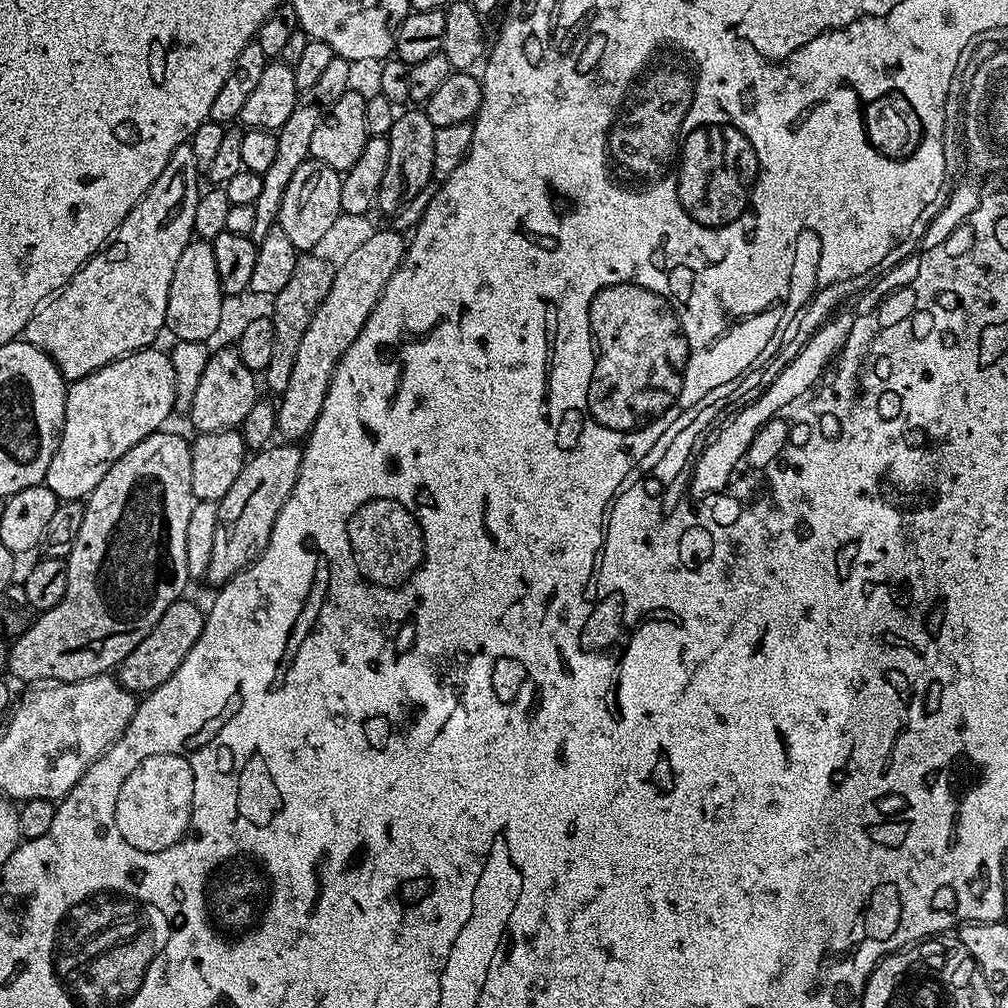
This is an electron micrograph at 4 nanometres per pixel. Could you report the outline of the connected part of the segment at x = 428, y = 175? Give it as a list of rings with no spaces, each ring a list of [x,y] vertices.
[[[412,110],[416,112],[401,111],[392,124],[392,129],[388,131],[388,145],[390,146],[390,162],[386,166],[386,175],[382,177],[382,186],[378,190],[376,208],[384,212],[396,212],[403,204],[408,204],[428,183],[433,183],[434,177],[434,138],[436,137],[436,127],[434,122],[423,110]]]

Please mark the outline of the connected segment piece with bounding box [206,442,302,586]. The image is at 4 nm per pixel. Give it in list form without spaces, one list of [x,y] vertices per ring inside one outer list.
[[[280,442],[257,451],[234,478],[234,486],[216,504],[218,530],[214,530],[214,550],[210,553],[207,583],[223,586],[239,572],[249,568],[266,550],[274,522],[290,494],[300,473],[301,449],[292,442]]]

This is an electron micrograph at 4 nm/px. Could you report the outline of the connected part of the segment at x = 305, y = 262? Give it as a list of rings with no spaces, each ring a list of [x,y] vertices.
[[[304,254],[294,266],[294,274],[290,274],[290,282],[282,286],[282,290],[271,301],[270,319],[274,326],[274,358],[270,358],[270,366],[262,374],[262,380],[268,383],[273,394],[286,390],[290,382],[290,370],[294,370],[294,354],[298,354],[298,342],[302,342],[302,334],[306,334],[306,326],[310,326],[310,318],[322,306],[326,294],[330,294],[330,286],[336,277],[337,265],[316,256],[320,254]]]

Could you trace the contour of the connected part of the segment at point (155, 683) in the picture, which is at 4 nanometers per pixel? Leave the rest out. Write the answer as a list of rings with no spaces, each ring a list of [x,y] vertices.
[[[181,598],[166,606],[166,614],[158,618],[152,632],[146,634],[146,638],[121,661],[118,679],[126,691],[133,694],[150,693],[162,686],[162,682],[166,682],[166,678],[170,678],[178,666],[182,666],[182,658],[190,654],[190,646],[194,646],[194,642],[198,642],[198,634],[202,634],[206,615],[203,607],[200,609],[194,601],[188,599]]]

